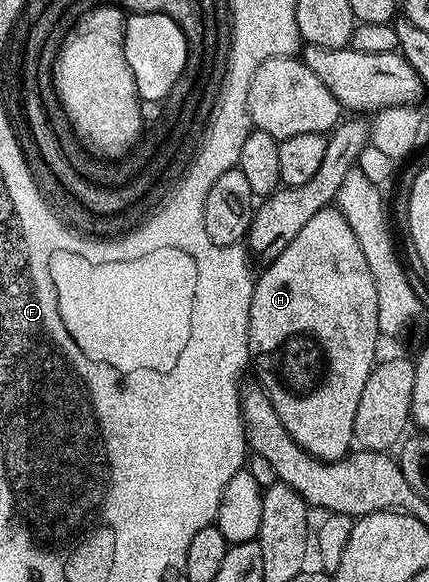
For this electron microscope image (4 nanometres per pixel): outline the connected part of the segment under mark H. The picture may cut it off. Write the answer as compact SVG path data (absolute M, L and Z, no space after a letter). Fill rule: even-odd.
M334 205L327 206L321 212L317 212L317 216L310 218L309 224L305 224L305 228L301 228L301 232L297 232L297 236L293 236L289 248L285 248L285 252L281 252L281 256L277 256L272 262L266 263L264 270L267 271L256 277L255 291L251 297L251 307L249 308L249 348L251 349L253 370L255 366L256 375L254 374L254 377L269 396L269 400L273 400L273 408L277 408L277 416L281 416L281 424L285 424L289 436L293 440L297 440L299 447L308 450L312 456L323 462L336 462L338 458L344 458L352 449L353 422L356 417L357 404L360 403L365 380L369 379L369 374L377 363L375 353L379 350L381 333L378 328L377 295L372 273L369 272L364 253L361 252L361 247L357 244L353 229L350 228L342 212Z

